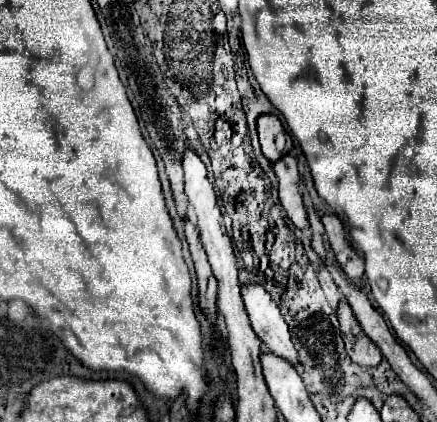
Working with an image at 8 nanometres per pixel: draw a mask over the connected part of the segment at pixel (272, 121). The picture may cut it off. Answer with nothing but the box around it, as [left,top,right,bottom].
[257,115,293,161]

